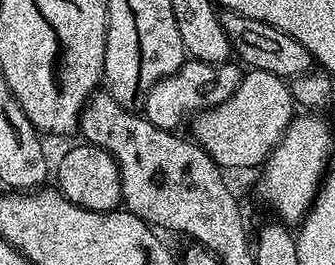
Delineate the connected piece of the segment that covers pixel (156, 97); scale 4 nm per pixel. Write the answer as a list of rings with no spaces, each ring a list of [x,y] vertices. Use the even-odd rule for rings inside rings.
[[[189,58],[174,74],[165,75],[150,88],[144,99],[143,118],[148,119],[156,127],[180,129],[176,127],[182,126],[184,122],[185,126],[200,112],[222,105],[222,101],[229,99],[234,89],[238,89],[241,78],[241,68],[235,62],[203,63]]]

